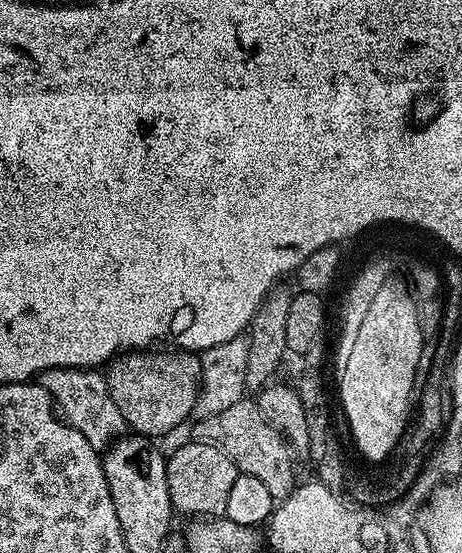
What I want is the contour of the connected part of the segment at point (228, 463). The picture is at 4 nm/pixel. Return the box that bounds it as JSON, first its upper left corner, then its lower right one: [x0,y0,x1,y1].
[166,442,240,518]

